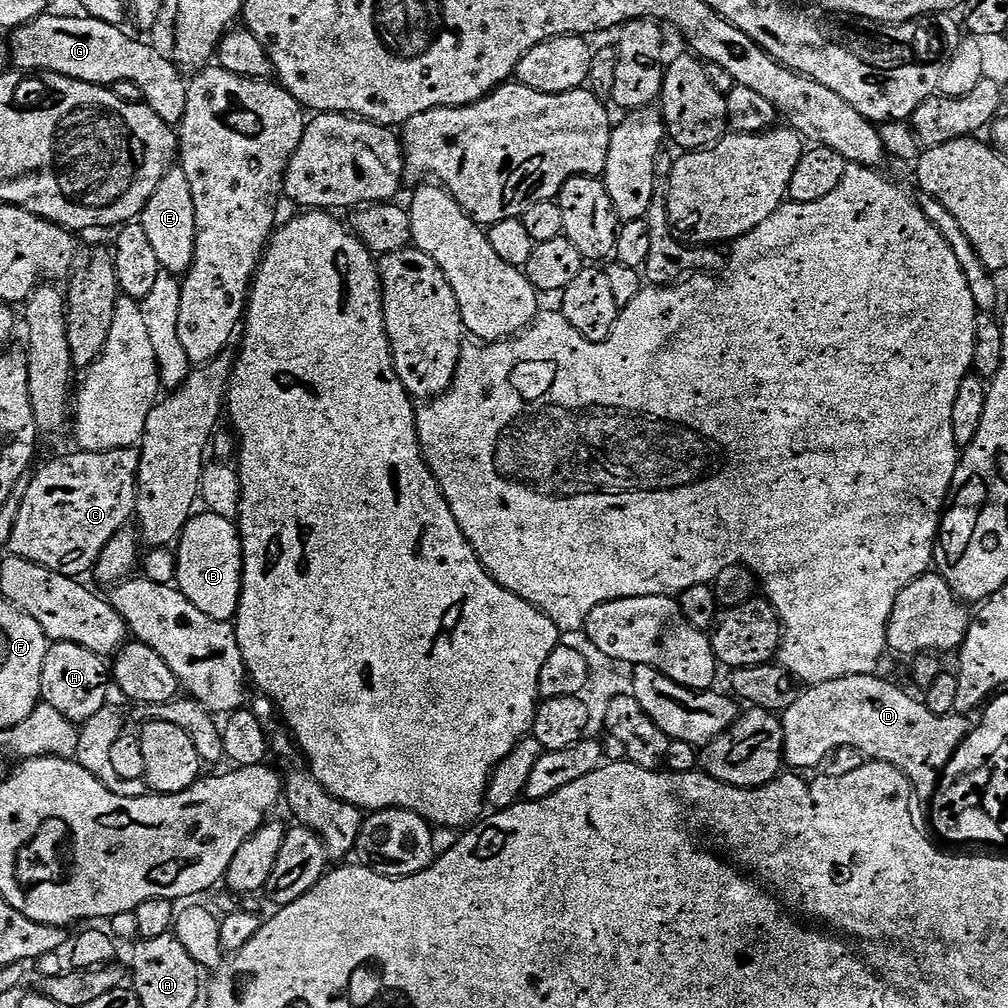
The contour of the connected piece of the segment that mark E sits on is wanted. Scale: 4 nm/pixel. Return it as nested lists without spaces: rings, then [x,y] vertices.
[[[173,166],[162,178],[158,190],[146,202],[138,222],[150,237],[154,255],[158,257],[161,269],[175,277],[183,277],[190,270],[196,249],[196,223],[194,222],[194,194],[190,190],[190,178],[186,178],[183,168]]]

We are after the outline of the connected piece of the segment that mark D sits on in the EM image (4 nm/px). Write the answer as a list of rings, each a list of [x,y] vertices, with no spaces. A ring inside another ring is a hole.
[[[880,674],[871,676],[847,676],[846,678],[838,678],[830,682],[822,682],[814,684],[803,689],[804,693],[797,695],[792,701],[792,705],[788,707],[782,714],[784,722],[784,762],[789,769],[804,770],[800,768],[816,768],[820,763],[827,761],[842,746],[854,746],[858,750],[862,750],[865,757],[869,761],[879,762],[881,764],[893,764],[898,770],[902,770],[902,774],[912,783],[913,793],[917,797],[920,796],[925,802],[931,801],[936,794],[937,785],[941,781],[941,775],[947,765],[954,758],[956,751],[962,746],[965,739],[970,733],[970,725],[968,726],[969,717],[964,714],[953,714],[951,716],[935,716],[928,707],[925,706],[923,699],[911,696],[908,692],[903,692],[896,684],[891,684],[888,680],[883,680]]]

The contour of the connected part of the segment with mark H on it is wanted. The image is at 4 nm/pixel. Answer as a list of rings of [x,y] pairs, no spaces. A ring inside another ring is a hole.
[[[74,642],[49,643],[46,662],[42,662],[40,698],[43,703],[54,706],[54,710],[66,714],[66,718],[83,722],[94,718],[94,714],[109,703],[108,684],[110,688],[110,668],[105,657]]]

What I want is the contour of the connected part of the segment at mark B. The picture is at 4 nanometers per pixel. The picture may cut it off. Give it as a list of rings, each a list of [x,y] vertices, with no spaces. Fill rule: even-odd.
[[[204,510],[204,513],[193,515],[188,524],[180,534],[176,554],[176,579],[175,587],[179,588],[198,610],[209,614],[236,613],[240,608],[240,584],[244,580],[244,541],[240,538],[239,527],[228,521],[227,515],[211,510]]]

